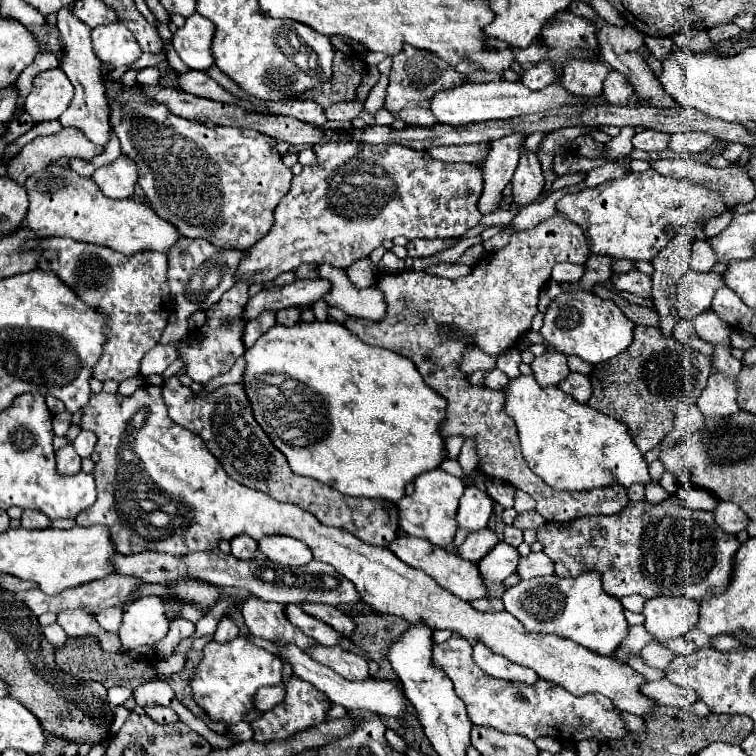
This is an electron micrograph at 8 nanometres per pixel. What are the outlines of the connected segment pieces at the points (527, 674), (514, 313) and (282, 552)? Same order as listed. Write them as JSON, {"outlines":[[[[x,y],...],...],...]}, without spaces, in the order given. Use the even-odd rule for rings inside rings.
{"outlines":[[[[480,643],[474,645],[474,661],[490,677],[498,677],[504,681],[520,681],[520,683],[536,683],[538,681],[538,675],[532,669],[520,667],[520,665],[508,661],[506,657],[492,653],[488,647],[484,647]]],[[[556,211],[532,229],[512,235],[504,249],[486,253],[464,277],[444,279],[434,275],[418,275],[412,271],[378,275],[376,287],[384,289],[384,295],[388,297],[388,317],[384,317],[384,321],[364,321],[354,317],[346,321],[346,327],[364,343],[390,349],[402,357],[408,357],[416,365],[424,383],[448,401],[446,419],[440,423],[440,435],[444,439],[450,435],[474,439],[480,471],[486,477],[506,481],[532,495],[536,501],[536,511],[542,513],[546,521],[572,521],[584,515],[616,515],[630,501],[626,487],[616,483],[602,489],[568,493],[548,487],[538,475],[534,475],[522,457],[516,425],[502,411],[504,393],[486,387],[472,387],[468,383],[466,375],[458,371],[462,345],[454,339],[444,339],[440,335],[440,325],[466,331],[488,355],[498,355],[504,349],[514,347],[518,337],[530,329],[532,317],[538,313],[536,305],[540,289],[550,279],[552,267],[560,261],[584,265],[588,255],[588,241],[580,225]]],[[[286,535],[264,537],[264,541],[258,541],[258,547],[270,561],[286,567],[302,567],[314,559],[308,545]]]]}

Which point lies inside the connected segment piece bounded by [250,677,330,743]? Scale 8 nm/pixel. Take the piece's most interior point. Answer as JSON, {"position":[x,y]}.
{"position":[304,706]}

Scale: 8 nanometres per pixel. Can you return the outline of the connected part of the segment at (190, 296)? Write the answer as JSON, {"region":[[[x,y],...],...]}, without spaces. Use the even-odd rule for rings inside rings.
{"region":[[[182,237],[176,243],[176,249],[168,253],[168,283],[172,295],[172,317],[162,333],[160,345],[174,345],[184,339],[184,329],[188,329],[188,317],[198,309],[208,309],[216,301],[220,301],[222,293],[228,291],[236,283],[236,271],[240,261],[248,255],[248,251],[240,249],[218,249],[208,239],[186,239]]]}

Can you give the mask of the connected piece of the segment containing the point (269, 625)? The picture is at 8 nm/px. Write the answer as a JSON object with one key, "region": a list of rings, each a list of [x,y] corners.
{"region":[[[250,595],[248,599],[242,601],[242,617],[244,617],[244,623],[250,629],[250,633],[256,637],[264,637],[268,641],[294,643],[302,651],[316,643],[316,641],[312,641],[312,637],[306,637],[300,629],[296,629],[288,621],[286,605],[282,605],[282,603],[264,601],[260,597]]]}

